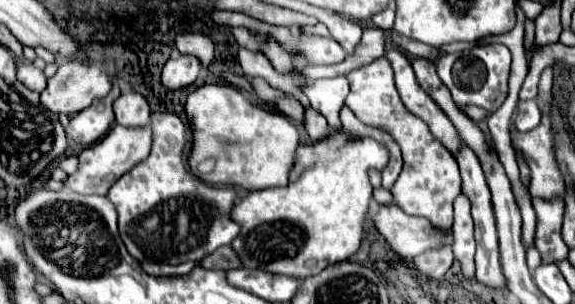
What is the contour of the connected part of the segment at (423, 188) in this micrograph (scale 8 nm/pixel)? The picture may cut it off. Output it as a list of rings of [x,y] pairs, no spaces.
[[[385,57],[353,69],[347,77],[351,83],[351,93],[347,95],[345,105],[355,113],[359,121],[387,129],[403,151],[403,171],[391,189],[395,205],[399,205],[409,215],[427,217],[439,229],[451,229],[453,201],[461,193],[461,175],[451,151],[429,131],[427,123],[409,113],[401,103],[393,81],[393,69]]]

